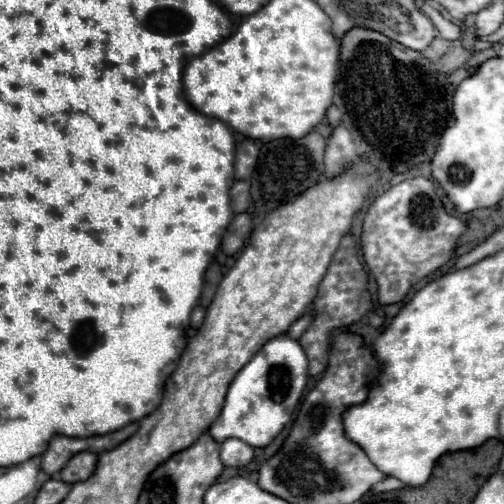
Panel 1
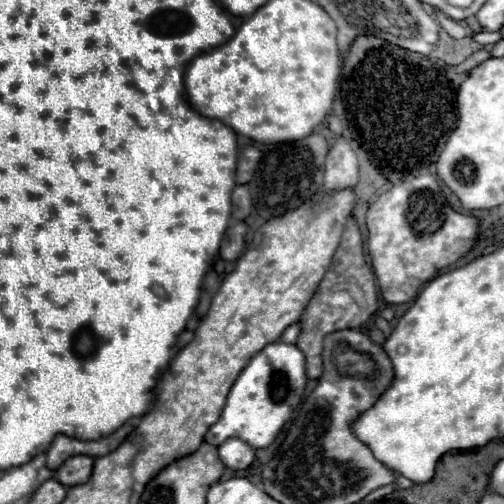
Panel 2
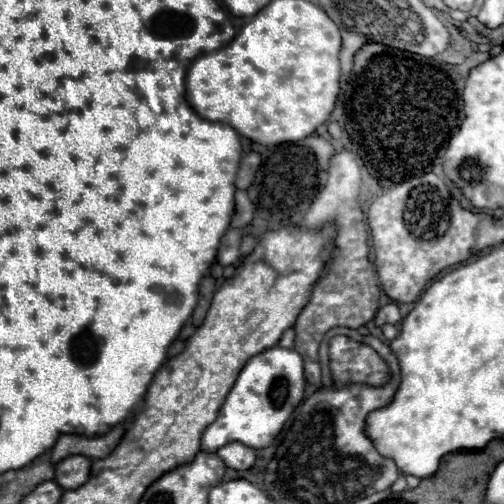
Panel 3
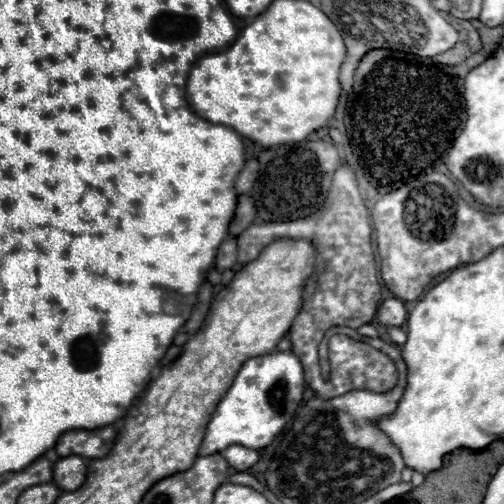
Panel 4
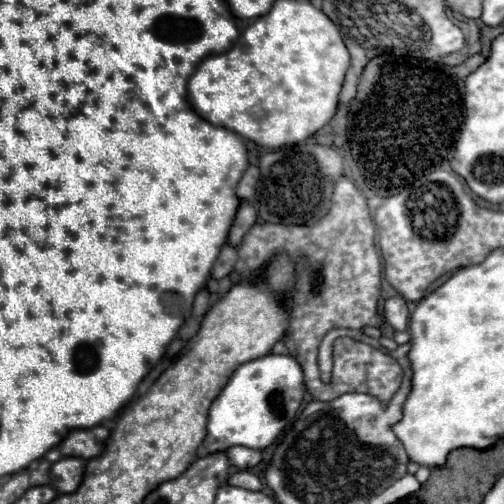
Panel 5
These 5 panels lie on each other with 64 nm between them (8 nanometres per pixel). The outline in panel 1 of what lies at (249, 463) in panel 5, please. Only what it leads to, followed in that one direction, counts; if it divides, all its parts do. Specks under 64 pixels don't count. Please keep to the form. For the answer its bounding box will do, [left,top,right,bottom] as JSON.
[220,438,254,468]

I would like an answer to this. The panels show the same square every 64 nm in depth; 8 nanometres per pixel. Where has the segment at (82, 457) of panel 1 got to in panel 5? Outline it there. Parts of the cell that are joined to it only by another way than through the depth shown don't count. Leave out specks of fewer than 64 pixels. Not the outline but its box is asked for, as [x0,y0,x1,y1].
[50,456,84,494]

